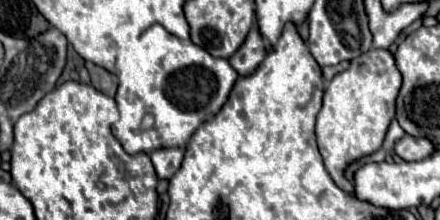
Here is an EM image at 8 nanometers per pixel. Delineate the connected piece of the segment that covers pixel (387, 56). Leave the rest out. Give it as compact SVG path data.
M371 49L369 53L353 59L349 63L349 69L345 69L325 85L323 107L317 115L315 133L325 167L343 191L353 189L353 185L345 181L345 167L351 161L365 157L381 147L385 129L395 117L395 99L399 87L401 73L397 69L395 55L387 49Z

